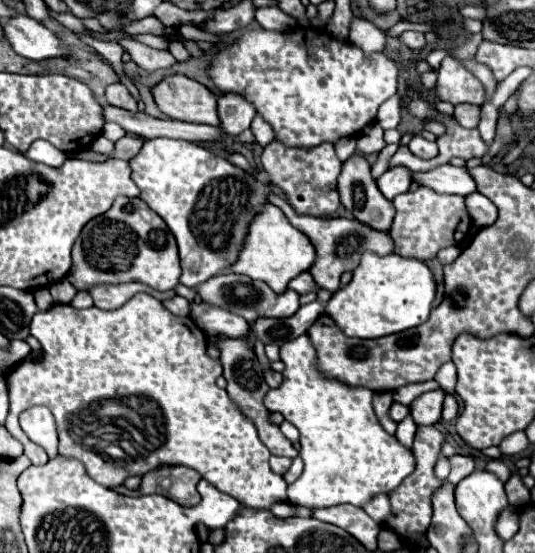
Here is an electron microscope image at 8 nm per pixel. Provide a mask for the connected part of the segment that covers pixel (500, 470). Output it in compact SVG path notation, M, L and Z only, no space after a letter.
M491 459L491 461L487 461L485 469L491 471L491 473L495 473L497 477L501 477L503 483L509 479L509 467L507 467L503 461L499 461L499 459Z

